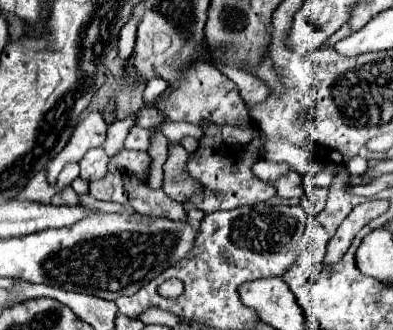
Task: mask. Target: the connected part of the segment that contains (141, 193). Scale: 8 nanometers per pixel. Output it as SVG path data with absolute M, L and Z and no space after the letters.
M125 178L125 190L129 190L129 204L137 214L175 218L177 222L187 220L183 204L173 202L163 194L163 190L149 188L147 182L133 182L133 178Z

